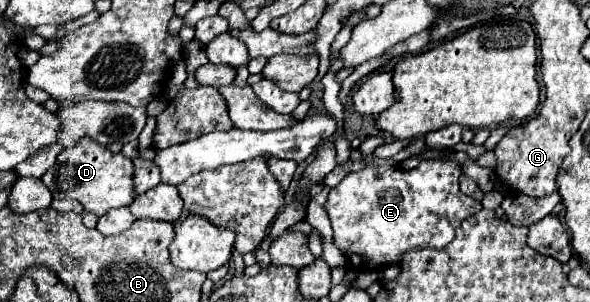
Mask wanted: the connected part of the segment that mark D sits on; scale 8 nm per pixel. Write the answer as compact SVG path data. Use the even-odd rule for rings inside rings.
M80 139L80 143L66 147L58 155L54 167L42 175L42 181L48 185L54 199L74 197L84 205L86 211L92 211L98 217L102 217L110 209L128 207L134 201L136 193L132 177L134 177L132 159L124 157L122 153L112 153L94 139Z

